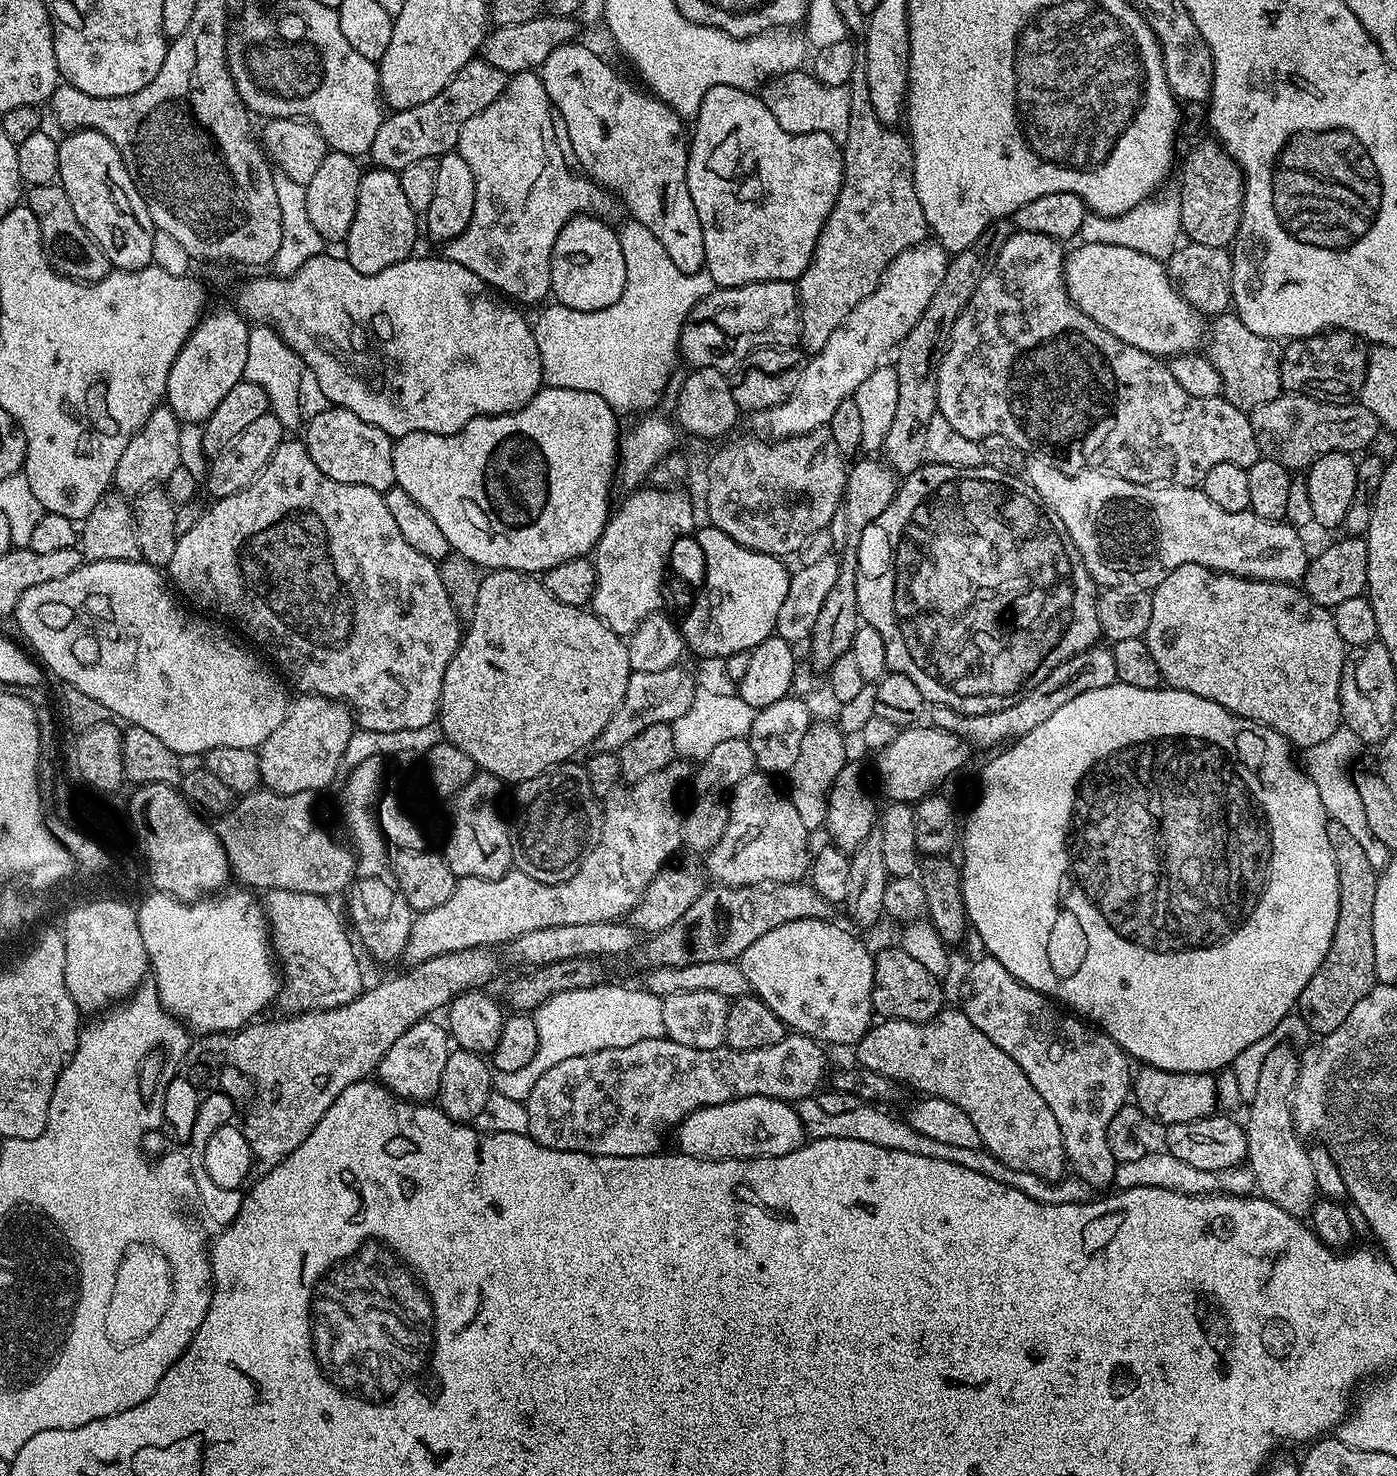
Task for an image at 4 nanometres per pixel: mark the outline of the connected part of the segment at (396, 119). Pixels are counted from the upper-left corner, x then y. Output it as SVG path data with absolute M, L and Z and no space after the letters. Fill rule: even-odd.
M482 58L466 62L462 70L448 83L442 94L434 94L430 102L422 102L418 106L410 106L385 115L382 126L378 126L378 134L374 134L374 142L370 146L368 156L377 168L385 168L400 173L403 168L418 162L422 158L439 158L456 148L458 138L462 134L462 126L471 116L476 116L508 85L509 77L498 66L490 66Z

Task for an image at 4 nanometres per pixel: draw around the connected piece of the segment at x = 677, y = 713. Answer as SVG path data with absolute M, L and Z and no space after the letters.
M684 666L667 668L666 670L633 671L628 679L626 694L622 698L618 710L614 710L610 722L606 722L606 726L602 726L602 730L595 738L595 751L619 753L620 748L626 746L626 742L630 742L630 738L634 738L634 734L642 734L642 730L646 730L646 726L658 726L659 724L672 725L676 719L682 717L682 714L686 714L686 710L690 710L690 704L694 701L697 689L698 683L696 683L695 678L684 669Z

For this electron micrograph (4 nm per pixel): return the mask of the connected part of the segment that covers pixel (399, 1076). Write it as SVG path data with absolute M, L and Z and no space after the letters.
M425 1018L410 1026L410 1030L406 1030L382 1058L378 1069L379 1083L402 1100L428 1102L439 1093L442 1070L450 1051L450 1036L443 1023L435 1024L434 1021Z

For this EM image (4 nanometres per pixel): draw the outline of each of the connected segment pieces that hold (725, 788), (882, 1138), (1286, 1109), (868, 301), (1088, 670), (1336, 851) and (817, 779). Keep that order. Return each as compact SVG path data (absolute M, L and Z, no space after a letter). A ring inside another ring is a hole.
M742 737L727 739L726 742L719 743L703 759L699 768L695 771L694 779L690 784L693 796L692 805L686 808L680 825L680 838L685 849L689 848L690 851L701 852L701 854L711 852L718 842L718 838L722 838L722 830L726 830L726 822L728 821L728 805L726 801L729 799L732 788L738 782L742 782L742 778L749 776L755 768L756 759L754 758L754 750L750 750L747 739Z
M814 1098L795 1101L794 1107L805 1133L814 1140L858 1138L858 1142L870 1142L870 1146L882 1146L890 1150L902 1150L906 1154L922 1154L926 1158L954 1162L958 1166L966 1166L966 1170L975 1170L978 1174L986 1174L986 1178L994 1178L998 1182L1014 1186L1014 1190L1022 1190L1026 1198L1034 1198L1034 1202L1043 1204L1084 1204L1090 1199L1088 1183L1075 1174L1065 1175L1055 1181L1038 1178L1038 1174L1007 1168L1001 1160L984 1151L983 1147L962 1150L962 1146L948 1146L946 1142L934 1142L934 1138L926 1138L926 1134L918 1134L918 1130L911 1128L905 1119L898 1120L890 1113L884 1112L888 1110L868 1102L861 1103L858 1110L850 1110L850 1114L826 1114Z
M1279 1046L1266 1055L1262 1074L1259 1075L1258 1090L1254 1098L1247 1101L1248 1124L1248 1159L1256 1179L1256 1192L1265 1200L1274 1202L1274 1206L1282 1206L1291 1216L1307 1217L1318 1200L1316 1183L1314 1182L1314 1166L1310 1166L1308 1148L1292 1123L1292 1092L1296 1089L1296 1075L1300 1069L1300 1058L1297 1049L1292 1046Z
M926 238L920 244L902 250L902 254L898 254L898 258L894 258L890 262L890 266L882 274L876 289L866 298L862 298L862 302L858 302L858 306L854 306L854 310L850 310L850 314L846 314L846 322L842 322L842 326L838 326L838 330L834 330L834 334L830 334L826 346L822 346L822 350L815 353L805 363L802 378L798 378L798 386L794 386L794 390L789 396L778 406L770 406L751 413L752 428L756 431L753 433L760 438L784 440L787 436L801 436L810 430L828 425L830 418L834 418L834 410L838 406L838 402L855 397L858 386L862 386L862 382L866 382L866 378L870 378L870 374L875 368L881 367L883 360L880 359L888 351L889 355L904 341L906 334L910 334L910 330L914 330L914 322L918 322L918 318L922 318L922 310L926 310L926 306L930 306L930 298L934 298L942 278L946 278L949 259L950 253L935 238Z
M1093 646L1087 652L1071 656L1066 662L1050 670L1050 674L1046 674L1046 678L1042 678L1042 682L1038 682L1038 686L1034 686L1034 690L1030 690L1026 698L1014 702L1014 706L1006 706L1006 710L964 716L960 712L955 712L953 708L933 707L930 712L931 727L958 734L960 739L967 740L973 745L1003 745L1005 742L1015 741L1034 730L1034 726L1042 726L1042 722L1046 722L1046 718L1050 718L1050 714L1054 714L1060 707L1066 706L1070 698L1078 698L1078 694L1086 694L1086 690L1098 690L1102 686L1117 683L1116 656L1110 649L1100 647Z
M1333 820L1328 821L1326 838L1330 842L1330 854L1334 854L1334 866L1338 870L1338 922L1334 926L1334 938L1330 942L1330 950L1326 950L1326 958L1322 958L1322 966L1314 970L1314 978L1306 982L1306 990L1302 990L1298 1001L1298 1013L1312 1034L1317 1037L1327 1036L1329 1032L1338 1030L1346 1014L1370 994L1378 981L1374 970L1374 894L1376 893L1376 882L1378 870L1370 866L1362 846L1350 835L1346 826L1340 825Z
M813 719L811 726L806 730L806 735L802 738L798 759L786 774L786 780L788 780L786 791L792 798L794 810L798 810L798 814L802 817L802 826L810 830L824 828L828 792L832 789L834 778L838 778L838 774L850 760L846 741L848 740L838 723L831 719L830 721Z

